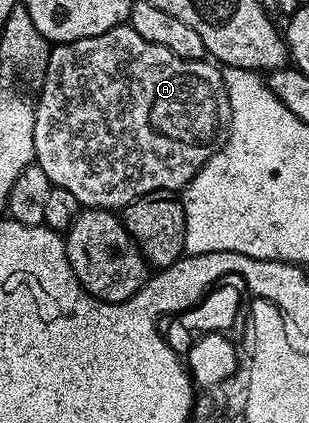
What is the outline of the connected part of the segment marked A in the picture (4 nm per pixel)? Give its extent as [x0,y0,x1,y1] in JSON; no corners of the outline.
[33,25,229,209]

